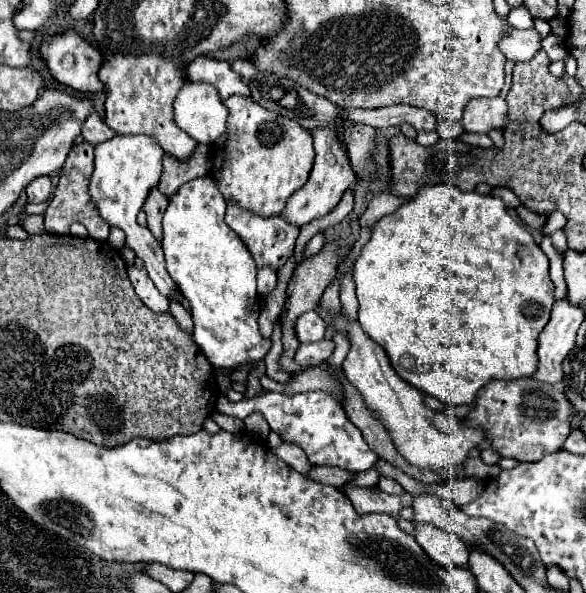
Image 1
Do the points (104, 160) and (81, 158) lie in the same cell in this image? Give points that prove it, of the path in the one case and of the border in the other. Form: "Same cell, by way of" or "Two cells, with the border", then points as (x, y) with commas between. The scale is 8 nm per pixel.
Two cells, with the border (94, 147), (94, 170), (90, 179), (89, 194), (92, 201), (97, 205), (97, 210), (102, 219), (105, 219), (106, 223), (110, 224), (110, 227)

